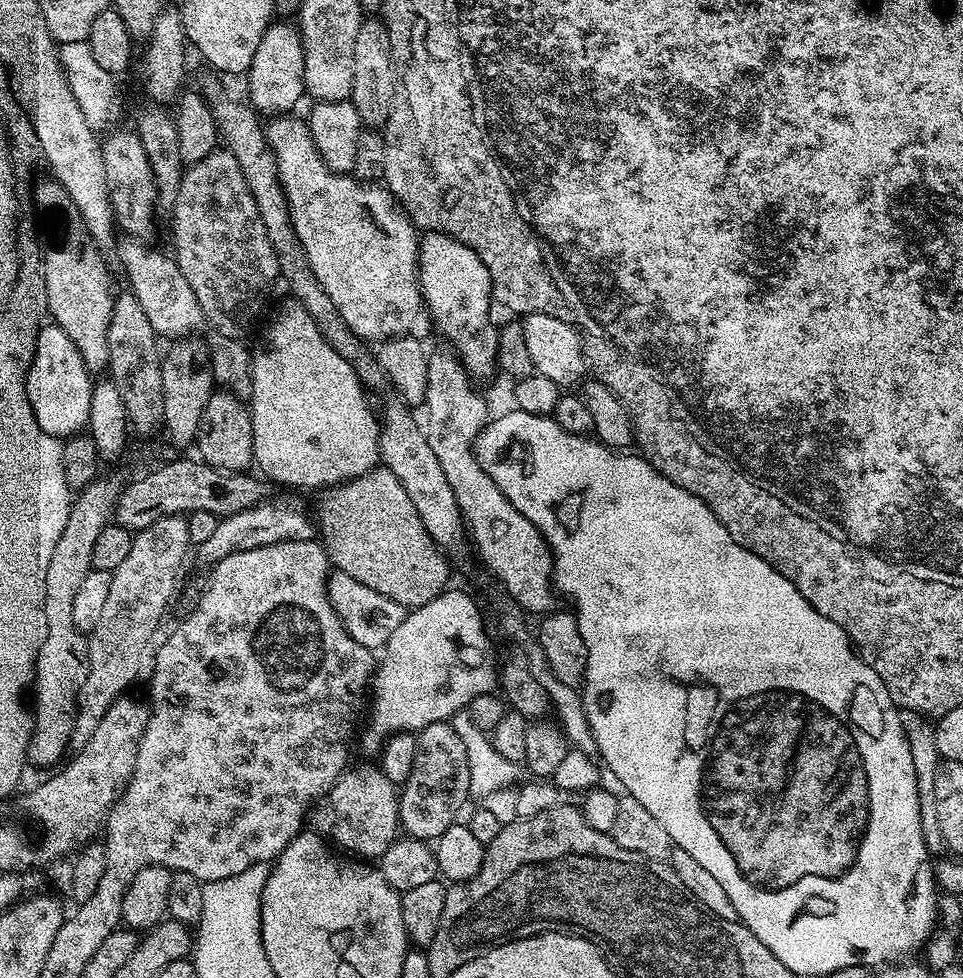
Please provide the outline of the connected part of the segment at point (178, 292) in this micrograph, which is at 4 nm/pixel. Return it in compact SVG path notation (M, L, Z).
M131 238L119 241L120 260L128 271L127 287L136 296L142 311L149 318L157 337L187 338L197 331L199 324L205 323L202 306L198 306L198 298L194 298L194 290L190 290L190 282L182 274L171 255L163 256L160 252L151 252L145 243Z

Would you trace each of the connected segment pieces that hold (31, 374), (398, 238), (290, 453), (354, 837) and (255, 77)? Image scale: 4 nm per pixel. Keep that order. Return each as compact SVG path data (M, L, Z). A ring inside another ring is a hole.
M54 322L41 327L36 343L36 353L28 371L26 394L38 418L38 426L46 434L57 438L67 438L83 433L90 418L90 394L94 380L88 367L78 354L78 346L66 338L66 334Z
M320 156L318 162L308 162L306 178L282 174L280 185L284 188L292 229L304 248L310 270L314 270L321 290L330 294L330 302L334 302L344 325L364 342L379 342L411 333L412 323L419 318L420 312L422 316L418 229L409 220L408 213L396 203L395 195L379 183L357 180L351 174L330 170Z
M287 297L287 301L282 303L277 310L274 318L263 332L260 340L253 347L251 353L251 394L248 397L249 411L252 414L252 453L253 461L256 466L263 471L261 472L271 483L278 482L296 488L316 488L323 490L327 487L335 487L338 484L355 477L361 476L366 472L371 472L377 467L380 455L380 426L379 419L374 416L370 404L366 398L365 390L357 372L354 370L351 361L342 358L340 354L328 342L326 342L320 327L314 322L310 312L302 306L300 300L295 297Z
M379 767L354 768L345 771L344 775L340 777L340 781L332 787L326 797L328 832L345 848L345 850L343 849L345 853L355 854L360 858L368 858L364 856L379 858L398 839L400 823L398 788L397 785L392 784L389 778L386 778L386 774L380 771Z
M273 22L262 34L258 50L254 50L254 62L246 73L249 105L261 117L275 118L291 113L292 107L305 95L303 82L303 39L300 29L292 22Z

